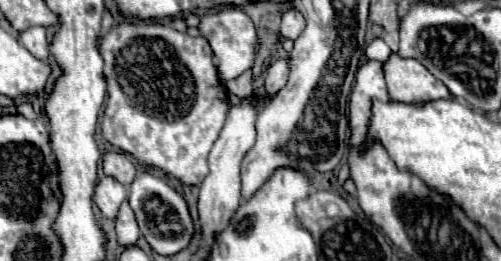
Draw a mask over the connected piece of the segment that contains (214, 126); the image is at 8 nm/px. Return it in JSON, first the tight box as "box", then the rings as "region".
{"box":[101,22,227,186],"region":[[[137,22],[137,24],[117,24],[101,42],[101,56],[105,62],[107,78],[107,104],[101,120],[101,134],[107,142],[129,152],[139,162],[159,168],[181,184],[199,186],[207,176],[207,156],[217,140],[227,110],[227,90],[219,78],[217,68],[213,66],[213,52],[209,42],[199,36],[191,38],[189,34],[177,32],[171,26],[157,22]]]}

